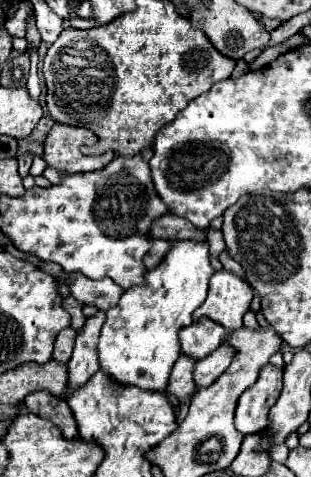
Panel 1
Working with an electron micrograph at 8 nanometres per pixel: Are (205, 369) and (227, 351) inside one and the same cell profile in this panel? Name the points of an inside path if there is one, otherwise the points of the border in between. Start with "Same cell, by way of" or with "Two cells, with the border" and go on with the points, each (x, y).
Same cell, by way of (216, 358)

